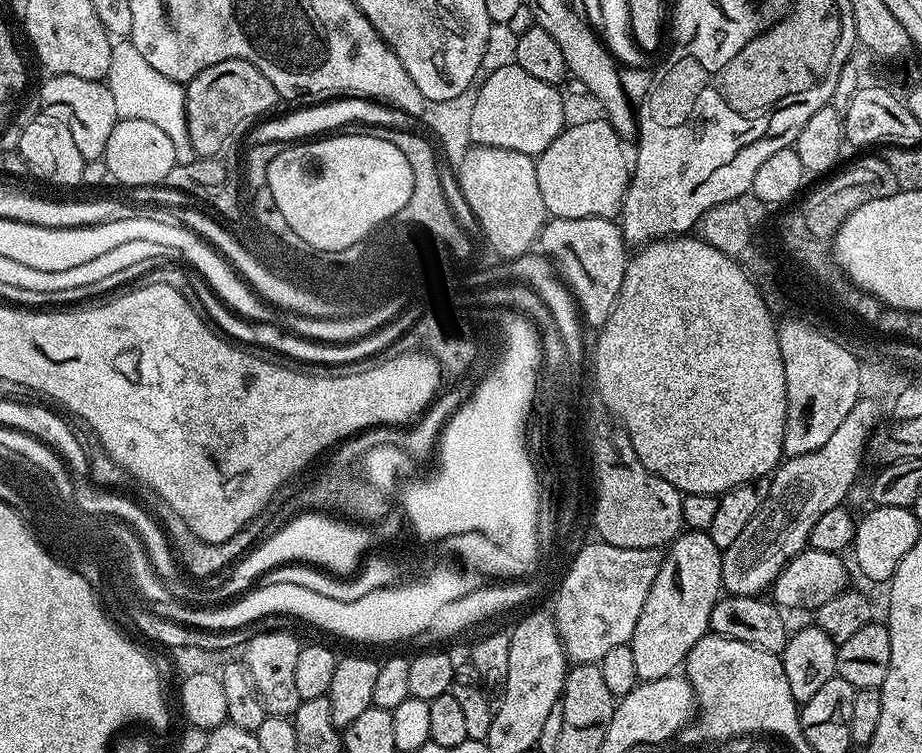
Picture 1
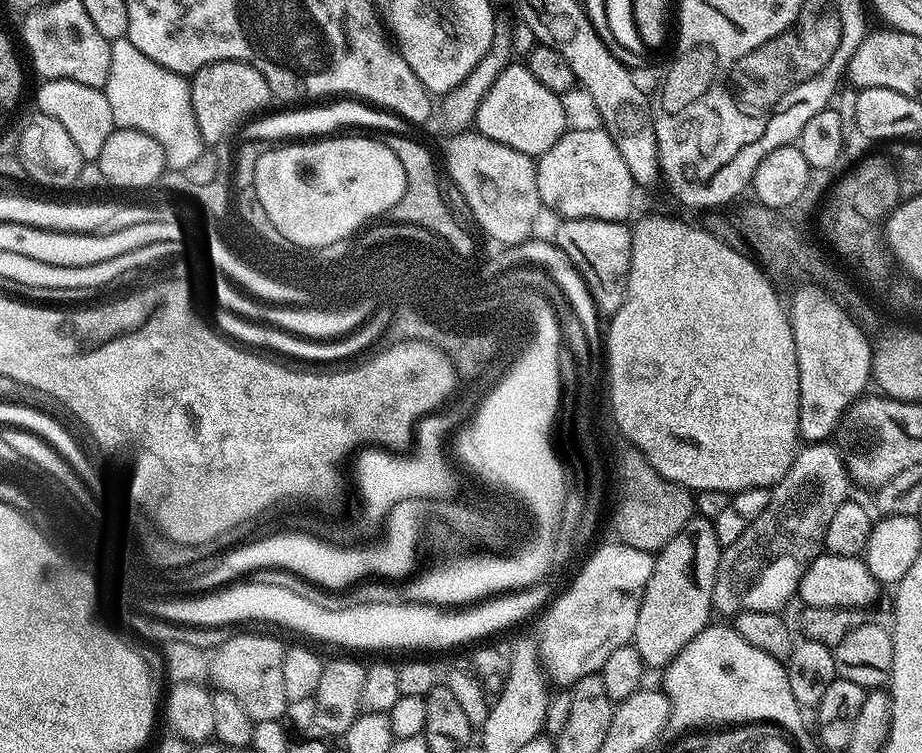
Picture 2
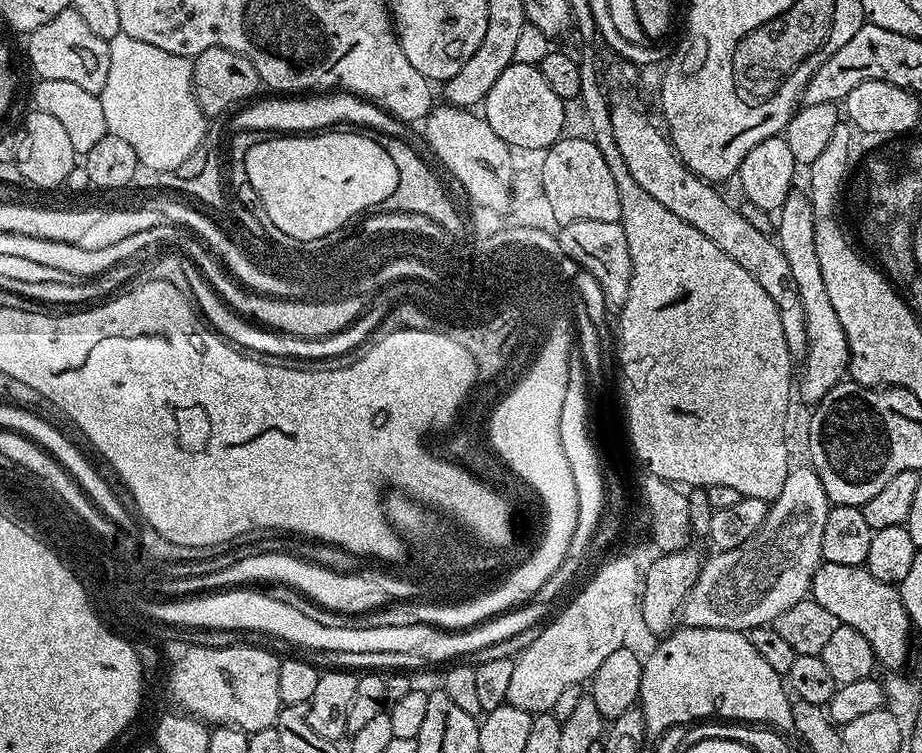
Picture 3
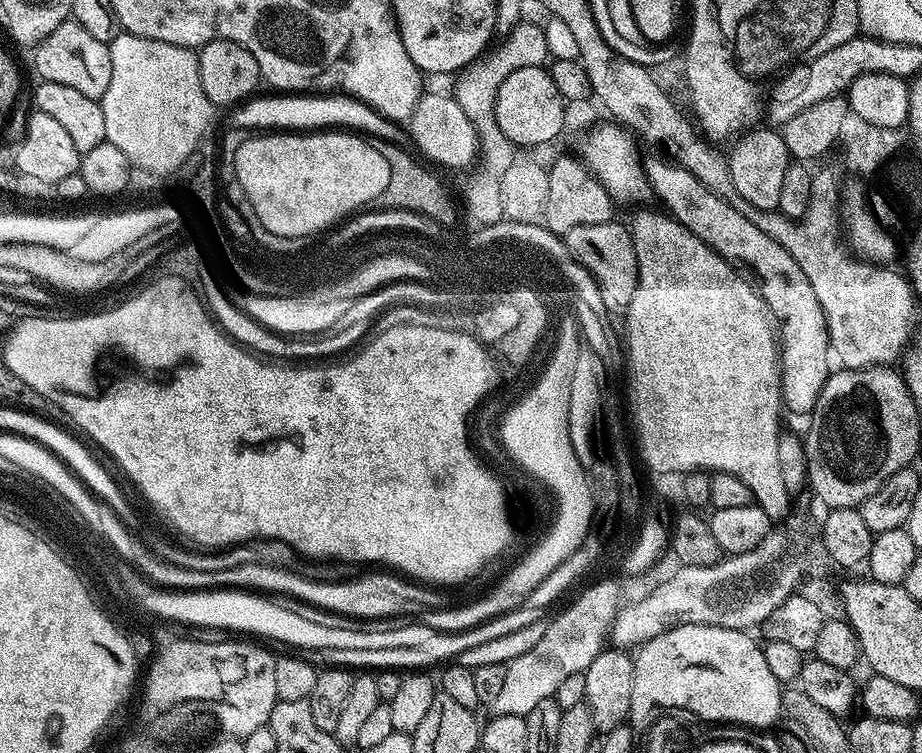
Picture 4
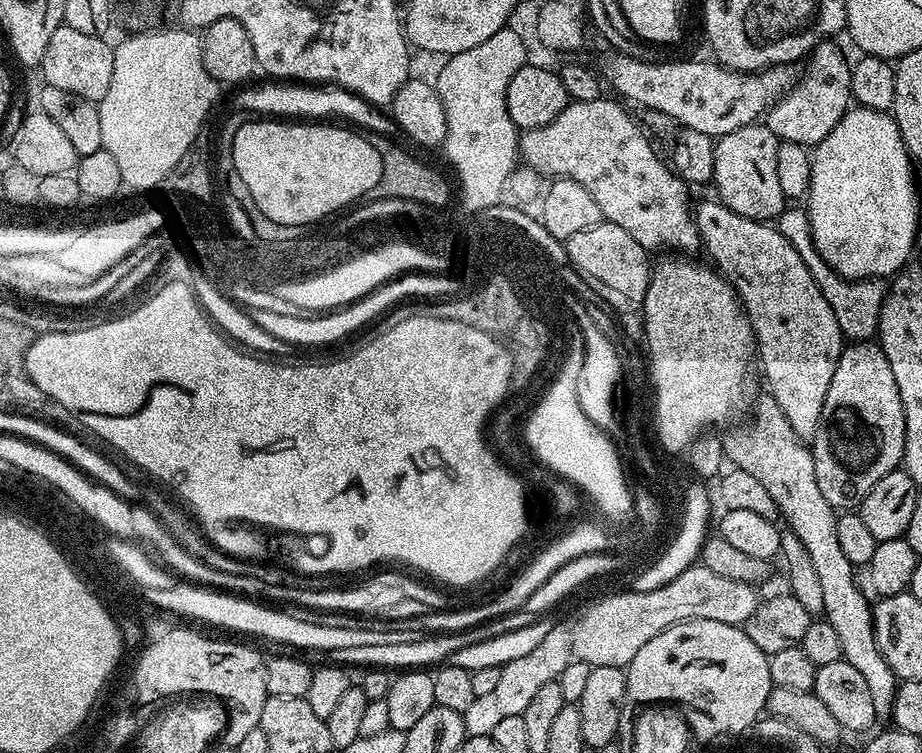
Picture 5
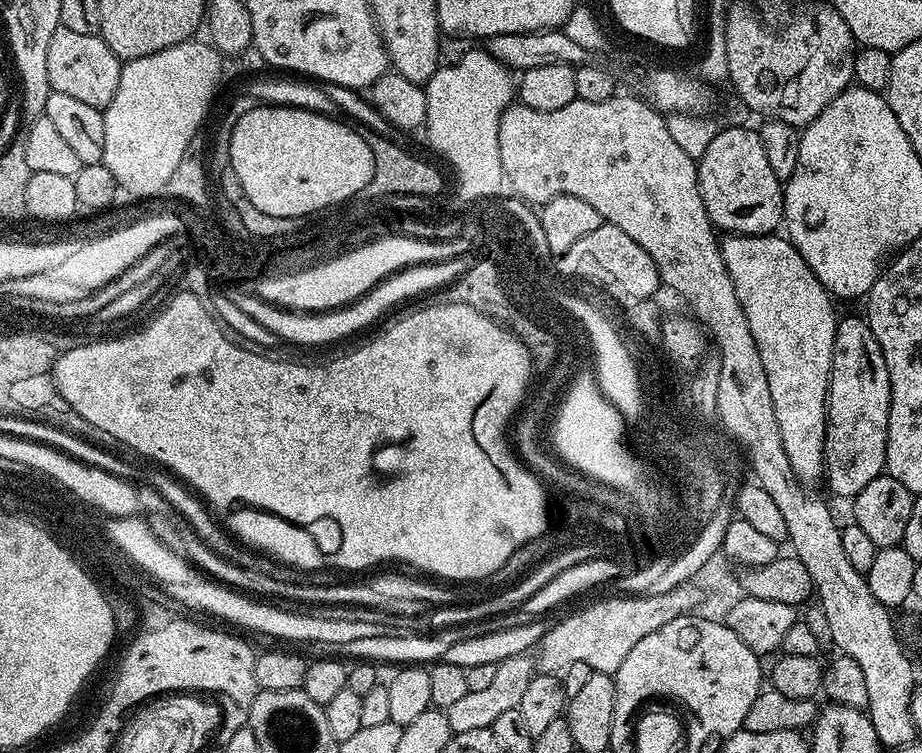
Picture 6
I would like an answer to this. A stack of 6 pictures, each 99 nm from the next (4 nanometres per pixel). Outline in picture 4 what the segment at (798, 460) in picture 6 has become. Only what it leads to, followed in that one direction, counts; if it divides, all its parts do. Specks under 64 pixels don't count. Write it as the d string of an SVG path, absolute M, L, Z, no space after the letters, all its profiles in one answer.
M667 159L643 161L648 176L649 189L657 196L663 207L686 230L706 242L727 264L737 272L747 274L754 281L769 313L778 325L778 355L780 357L780 394L785 409L792 412L811 413L818 402L818 394L830 375L830 349L828 327L822 306L810 286L810 278L802 274L802 266L770 234L762 234L750 218L742 218L730 202L722 202L718 194L710 194L694 174L685 168L677 168Z

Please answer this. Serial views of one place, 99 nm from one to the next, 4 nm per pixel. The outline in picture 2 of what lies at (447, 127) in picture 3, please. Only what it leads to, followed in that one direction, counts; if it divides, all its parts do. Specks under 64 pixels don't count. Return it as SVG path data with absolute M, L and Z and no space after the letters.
M475 130L455 133L444 152L444 160L448 163L446 172L451 179L458 179L461 188L466 188L465 195L475 208L476 216L480 217L492 235L502 240L519 240L531 227L537 225L537 217L542 212L538 182L536 181L536 165L533 157L524 152L514 150L502 142L494 142Z

